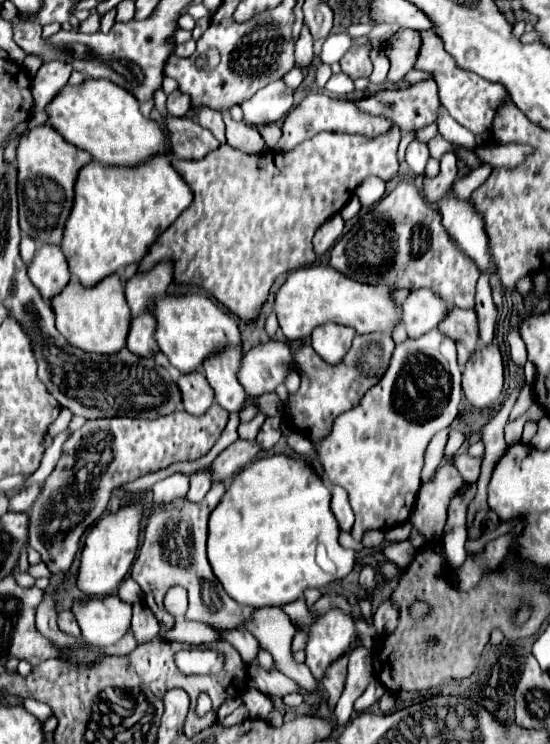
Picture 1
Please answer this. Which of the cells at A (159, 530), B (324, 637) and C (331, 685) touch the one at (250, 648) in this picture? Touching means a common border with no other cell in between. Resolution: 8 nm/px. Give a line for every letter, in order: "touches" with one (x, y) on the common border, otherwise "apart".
A: touches (230, 629)
B: apart
C: apart

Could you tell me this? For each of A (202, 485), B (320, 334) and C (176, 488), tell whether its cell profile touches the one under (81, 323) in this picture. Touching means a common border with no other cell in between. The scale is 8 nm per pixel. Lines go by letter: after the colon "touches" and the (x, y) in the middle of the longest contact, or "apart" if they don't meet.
A: apart
B: apart
C: apart

